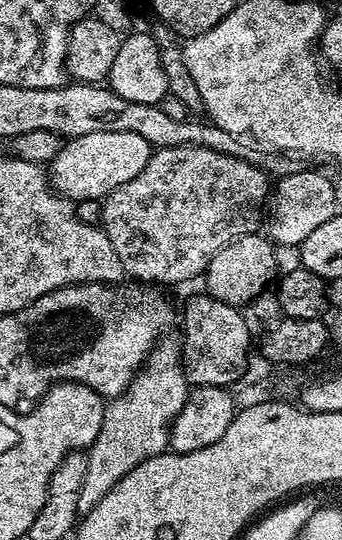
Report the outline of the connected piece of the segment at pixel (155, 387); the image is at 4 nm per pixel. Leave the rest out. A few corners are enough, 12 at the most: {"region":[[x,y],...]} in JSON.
{"region":[[168,332],[104,407],[78,496],[92,510],[169,449],[187,403],[182,338]]}

